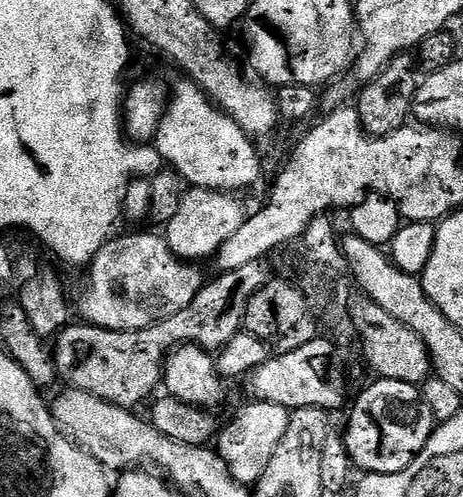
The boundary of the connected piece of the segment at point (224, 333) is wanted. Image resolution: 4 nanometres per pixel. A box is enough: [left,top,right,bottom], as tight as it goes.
[52,261,268,408]

